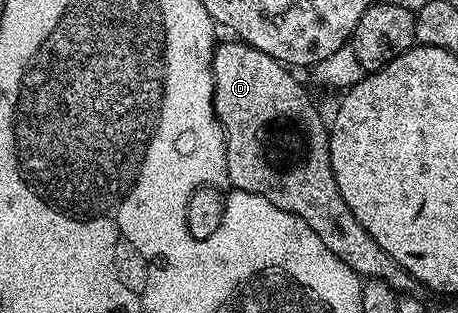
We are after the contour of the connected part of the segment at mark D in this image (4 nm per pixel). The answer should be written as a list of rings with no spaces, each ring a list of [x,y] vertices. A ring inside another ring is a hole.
[[[236,38],[229,39],[226,44],[218,43],[213,49],[213,109],[217,115],[217,120],[221,124],[221,129],[225,131],[225,139],[227,141],[225,153],[227,154],[229,184],[238,192],[259,194],[263,198],[267,198],[267,202],[279,206],[279,210],[287,210],[291,214],[295,214],[299,218],[306,220],[311,226],[311,230],[315,230],[315,234],[319,234],[319,238],[323,238],[323,246],[327,246],[327,250],[331,250],[331,254],[338,256],[358,276],[365,280],[382,280],[383,282],[387,282],[387,286],[394,288],[398,294],[408,293],[412,289],[409,287],[414,287],[415,284],[413,277],[410,276],[407,270],[403,270],[394,262],[391,254],[387,254],[378,246],[375,238],[371,238],[371,234],[367,234],[367,230],[363,230],[359,218],[355,218],[355,214],[351,214],[347,202],[343,202],[343,194],[339,194],[339,186],[335,182],[335,174],[331,166],[329,128],[327,127],[326,117],[325,120],[321,117],[320,110],[313,105],[313,100],[305,93],[304,86],[292,76],[294,73],[286,65],[279,63],[278,60],[272,60],[267,54],[263,54],[263,50],[255,50],[250,44],[246,44]]]

